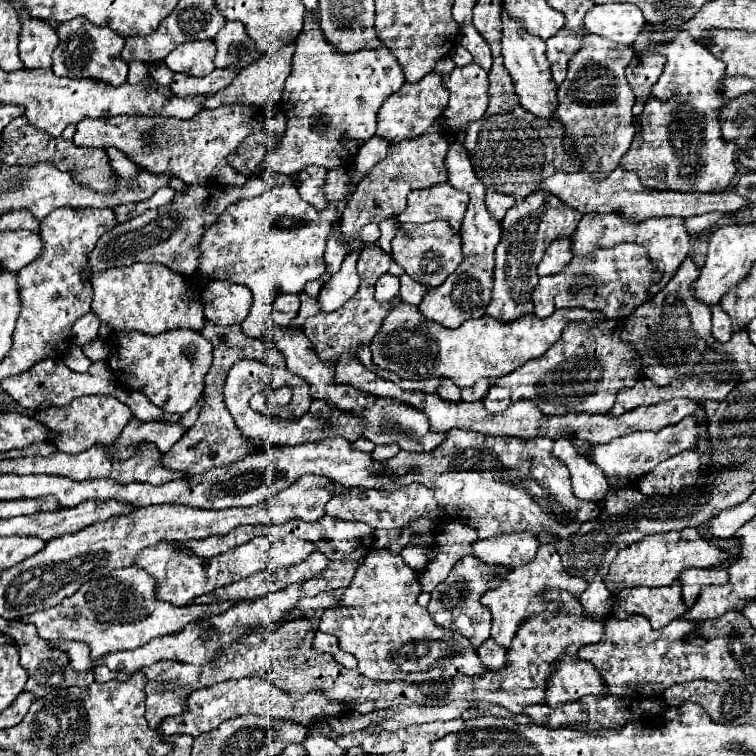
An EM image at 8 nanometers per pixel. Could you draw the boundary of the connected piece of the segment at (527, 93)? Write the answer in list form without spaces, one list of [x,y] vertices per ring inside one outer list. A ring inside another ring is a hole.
[[[502,10],[502,50],[500,52],[504,58],[506,70],[510,72],[514,80],[514,90],[516,90],[516,96],[520,98],[520,104],[534,116],[552,118],[554,108],[558,106],[558,100],[556,100],[556,84],[552,82],[550,64],[546,60],[546,44],[538,36],[528,34],[526,26],[510,18],[506,10]]]

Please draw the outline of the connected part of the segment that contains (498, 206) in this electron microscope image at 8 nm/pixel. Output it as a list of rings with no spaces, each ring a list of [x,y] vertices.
[[[492,188],[486,190],[486,206],[490,208],[490,212],[502,220],[502,216],[506,214],[506,210],[514,204],[514,198],[508,196],[508,194],[502,194],[502,192],[496,192]]]

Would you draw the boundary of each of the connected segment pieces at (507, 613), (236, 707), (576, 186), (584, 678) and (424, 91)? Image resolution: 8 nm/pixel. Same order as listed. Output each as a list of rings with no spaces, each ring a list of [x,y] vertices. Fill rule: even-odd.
[[[550,544],[540,546],[538,552],[536,552],[536,558],[530,564],[512,568],[506,574],[506,578],[500,582],[498,588],[494,588],[494,590],[490,590],[482,596],[482,604],[492,614],[492,638],[500,646],[504,646],[504,648],[510,646],[510,640],[514,638],[514,632],[518,630],[518,624],[522,620],[526,620],[528,616],[532,616],[536,612],[542,612],[546,608],[554,608],[554,604],[542,600],[544,590],[566,590],[566,592],[570,592],[572,596],[578,596],[578,598],[586,590],[586,580],[570,576],[568,572],[564,572],[560,556],[558,556],[558,552],[554,552],[554,548],[550,548]]]
[[[258,676],[252,678],[242,678],[242,680],[226,680],[214,686],[198,688],[192,694],[188,694],[186,708],[178,716],[168,716],[158,728],[160,734],[172,736],[172,734],[188,734],[192,738],[210,732],[218,728],[224,720],[236,718],[236,716],[246,716],[246,714],[258,714],[264,718],[276,718],[276,720],[294,720],[300,722],[308,728],[314,728],[314,720],[318,718],[328,718],[328,716],[342,716],[348,714],[350,706],[342,702],[332,702],[322,696],[322,692],[310,692],[302,700],[290,700],[288,694],[280,688],[276,688],[272,682],[262,680]]]
[[[616,168],[610,176],[606,176],[606,180],[596,182],[592,176],[586,176],[586,172],[576,172],[576,174],[566,174],[566,172],[558,172],[550,178],[546,178],[540,184],[540,190],[554,194],[560,202],[564,202],[566,206],[578,210],[580,214],[608,214],[608,212],[616,212],[622,218],[630,220],[630,222],[644,222],[648,218],[662,218],[662,216],[678,216],[678,218],[688,218],[688,216],[698,216],[704,212],[738,212],[742,210],[748,200],[738,196],[734,190],[726,190],[726,192],[712,192],[712,194],[700,194],[700,192],[692,192],[692,194],[684,194],[684,192],[658,192],[652,188],[642,186],[642,182],[638,180],[638,176],[634,176],[632,172],[620,170]]]
[[[562,654],[558,670],[554,670],[546,682],[544,702],[548,706],[562,706],[586,694],[606,694],[602,676],[598,676],[598,670],[590,662],[574,654]]]
[[[430,72],[420,82],[414,82],[414,84],[406,82],[398,92],[390,94],[388,100],[380,106],[378,116],[376,116],[378,118],[376,136],[384,136],[392,144],[410,140],[410,138],[426,132],[426,128],[430,128],[434,124],[434,120],[444,112],[446,104],[448,104],[448,94],[446,94],[446,88],[442,88],[442,84],[440,84],[438,72]]]

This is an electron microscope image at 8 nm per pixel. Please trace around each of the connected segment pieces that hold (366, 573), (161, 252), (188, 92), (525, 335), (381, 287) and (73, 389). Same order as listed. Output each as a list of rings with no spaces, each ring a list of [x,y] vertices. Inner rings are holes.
[[[376,550],[358,568],[354,584],[340,596],[338,606],[342,608],[326,610],[320,618],[318,630],[334,634],[340,642],[340,650],[356,656],[358,672],[370,680],[422,684],[426,680],[438,680],[442,676],[484,674],[486,668],[480,666],[478,654],[474,650],[458,648],[454,632],[438,628],[426,614],[426,608],[418,606],[416,598],[420,592],[422,588],[416,572],[402,560],[402,556],[390,556],[390,552]],[[410,642],[412,658],[406,658],[410,654],[402,654],[400,650]],[[422,642],[448,642],[450,646],[454,646],[454,650],[450,654],[426,654]]]
[[[260,176],[248,178],[244,186],[188,186],[186,190],[178,192],[172,204],[158,210],[148,210],[142,216],[120,222],[106,234],[102,234],[94,250],[88,254],[88,268],[84,268],[82,278],[92,280],[92,276],[98,272],[118,266],[130,266],[136,262],[160,262],[182,276],[192,276],[198,270],[198,246],[202,242],[202,236],[218,220],[222,210],[242,198],[260,196],[272,186],[272,180],[264,180]]]
[[[216,68],[210,76],[204,76],[204,78],[194,78],[188,74],[174,74],[174,82],[170,84],[170,90],[180,98],[210,96],[210,94],[226,88],[226,84],[230,84],[234,74],[238,74],[238,70],[234,70],[234,68],[228,68],[228,70]]]
[[[398,302],[390,308],[378,334],[370,342],[374,364],[396,372],[404,380],[426,380],[426,378],[450,378],[458,388],[474,386],[480,378],[498,378],[514,372],[518,364],[546,354],[546,350],[562,336],[562,330],[570,322],[588,322],[592,326],[608,320],[602,312],[586,312],[584,308],[570,308],[554,312],[548,318],[534,314],[520,316],[512,322],[502,322],[492,316],[480,320],[466,320],[460,328],[446,328],[438,322],[426,320],[416,306]],[[414,310],[414,322],[408,314]]]
[[[389,273],[383,274],[375,285],[375,296],[378,302],[388,302],[398,294],[400,280],[397,276]]]
[[[42,360],[42,362],[34,364],[34,368],[22,372],[22,374],[18,374],[18,376],[10,376],[10,378],[2,380],[2,388],[4,388],[20,406],[24,406],[24,408],[28,408],[28,410],[34,410],[34,412],[44,410],[44,408],[50,408],[50,406],[66,406],[70,400],[74,400],[74,398],[78,398],[78,396],[86,396],[86,394],[110,394],[110,396],[118,398],[120,402],[124,402],[124,404],[132,410],[132,414],[134,414],[136,418],[142,418],[142,420],[146,420],[146,422],[152,422],[152,420],[180,420],[180,415],[166,414],[166,412],[162,412],[158,406],[150,404],[150,400],[148,400],[146,396],[142,396],[142,394],[138,394],[138,392],[132,392],[132,390],[126,392],[126,390],[116,382],[116,378],[114,378],[114,374],[112,374],[112,370],[110,370],[110,366],[108,366],[106,360],[94,362],[94,364],[90,366],[90,370],[84,372],[84,374],[72,372],[62,360]]]

